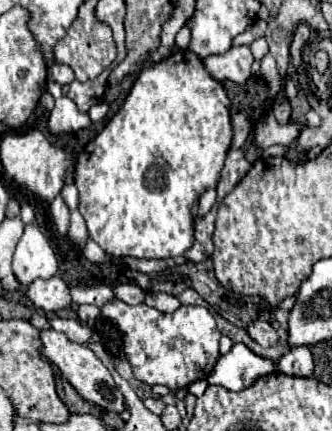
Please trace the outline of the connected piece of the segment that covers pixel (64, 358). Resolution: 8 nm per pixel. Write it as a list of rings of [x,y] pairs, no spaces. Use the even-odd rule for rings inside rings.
[[[43,330],[41,340],[43,340],[43,356],[47,360],[51,360],[61,370],[63,378],[81,394],[81,398],[85,398],[85,400],[89,400],[89,402],[93,402],[109,412],[121,414],[125,410],[123,394],[115,388],[111,372],[93,354],[93,350],[89,350],[87,346],[81,346],[77,342],[71,342],[63,332],[55,332],[55,330]]]

